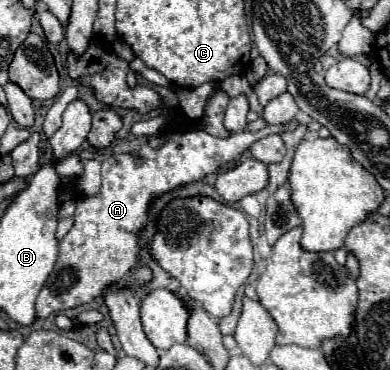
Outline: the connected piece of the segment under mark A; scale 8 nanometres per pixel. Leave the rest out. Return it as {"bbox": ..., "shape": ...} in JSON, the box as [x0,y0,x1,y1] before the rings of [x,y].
{"bbox":[35,123,297,319],"shape":[[[289,123],[287,127],[269,125],[263,131],[235,133],[227,139],[213,137],[201,129],[171,131],[165,135],[167,143],[157,149],[157,159],[137,159],[135,155],[113,155],[105,159],[101,165],[101,191],[97,195],[77,199],[75,223],[65,239],[59,241],[59,259],[35,303],[37,319],[47,319],[53,313],[93,301],[135,267],[139,251],[137,233],[145,225],[147,205],[153,197],[159,197],[179,185],[203,179],[219,165],[237,159],[257,139],[283,129],[293,129],[295,125],[297,123]]]}

